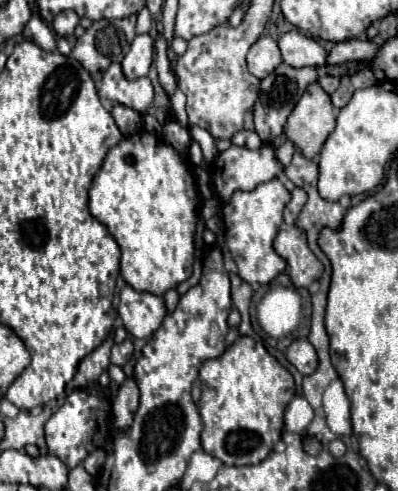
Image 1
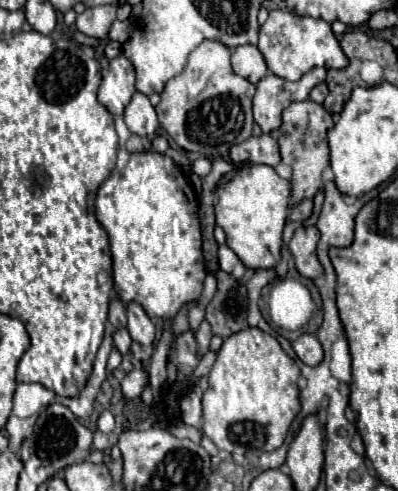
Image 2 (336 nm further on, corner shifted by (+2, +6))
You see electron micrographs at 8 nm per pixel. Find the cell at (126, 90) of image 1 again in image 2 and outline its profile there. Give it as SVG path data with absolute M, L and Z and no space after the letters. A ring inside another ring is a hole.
M135 92L133 94L131 102L127 104L127 108L123 112L123 120L125 120L127 128L133 134L147 136L147 138L153 138L155 136L155 130L159 126L155 108L151 106L149 98L145 94L141 94L141 92Z

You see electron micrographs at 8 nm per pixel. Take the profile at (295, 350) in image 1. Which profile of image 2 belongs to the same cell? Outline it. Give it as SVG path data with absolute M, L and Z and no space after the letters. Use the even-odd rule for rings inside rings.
M301 334L293 342L293 350L299 356L299 360L309 366L317 366L323 360L323 348L321 348L317 336L313 336L313 334Z

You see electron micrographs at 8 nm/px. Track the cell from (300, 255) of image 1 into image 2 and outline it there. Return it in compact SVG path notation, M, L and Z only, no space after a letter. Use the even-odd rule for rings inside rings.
M299 226L289 242L297 270L301 272L301 276L311 280L323 276L323 266L319 264L315 254L317 240L319 240L319 230L315 226Z

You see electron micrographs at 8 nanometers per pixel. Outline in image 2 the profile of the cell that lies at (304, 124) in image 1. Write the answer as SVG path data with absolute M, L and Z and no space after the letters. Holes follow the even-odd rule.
M313 100L291 102L283 110L283 122L277 130L277 142L281 148L281 158L285 164L293 168L293 200L299 202L303 198L313 198L321 188L321 172L329 164L329 146L327 146L327 130L333 126L331 114Z

